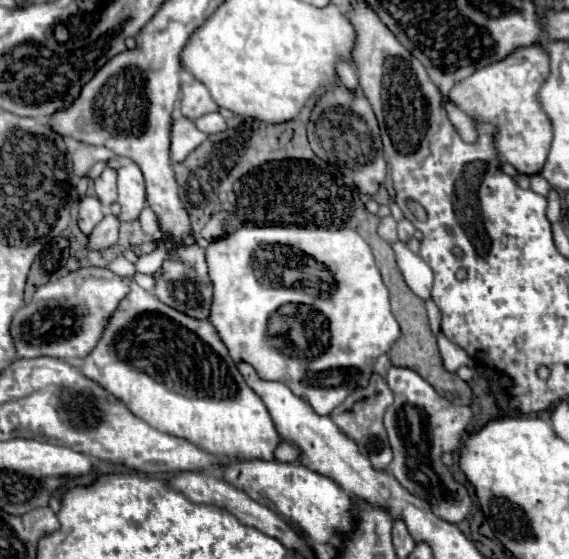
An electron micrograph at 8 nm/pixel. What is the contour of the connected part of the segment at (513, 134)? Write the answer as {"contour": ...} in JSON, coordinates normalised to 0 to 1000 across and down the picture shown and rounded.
{"contour":[[[951,82],[909,86],[888,107],[842,122],[807,147],[789,175],[831,215],[866,222],[873,229],[873,279],[880,290],[905,297],[912,311],[947,311],[968,261],[968,215],[954,200],[944,165],[965,140],[965,100]]]}

